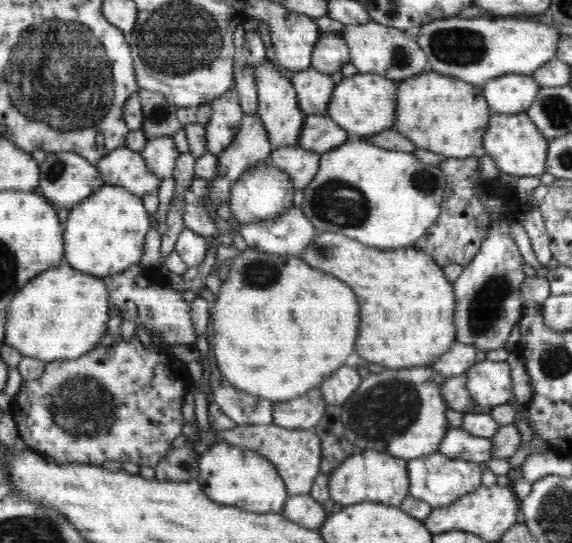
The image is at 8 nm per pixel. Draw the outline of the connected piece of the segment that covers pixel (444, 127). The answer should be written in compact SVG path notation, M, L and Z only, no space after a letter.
M427 70L400 81L396 90L396 122L392 130L404 135L416 147L448 159L474 156L484 144L484 134L492 115L480 85Z

